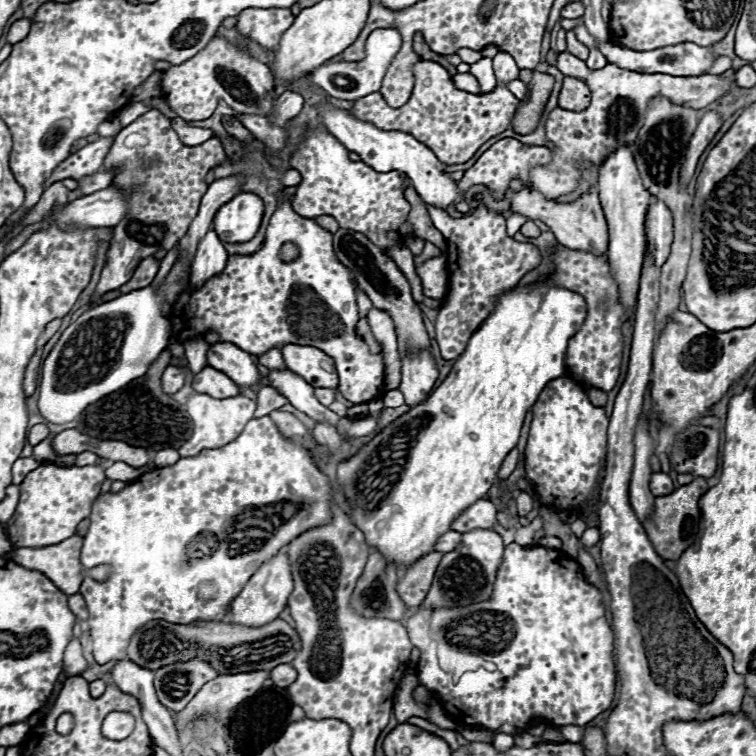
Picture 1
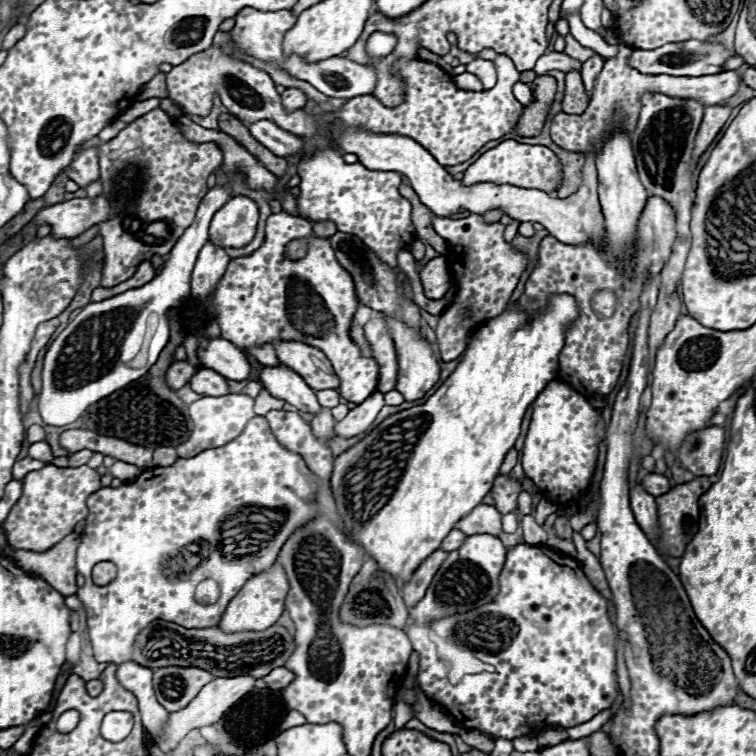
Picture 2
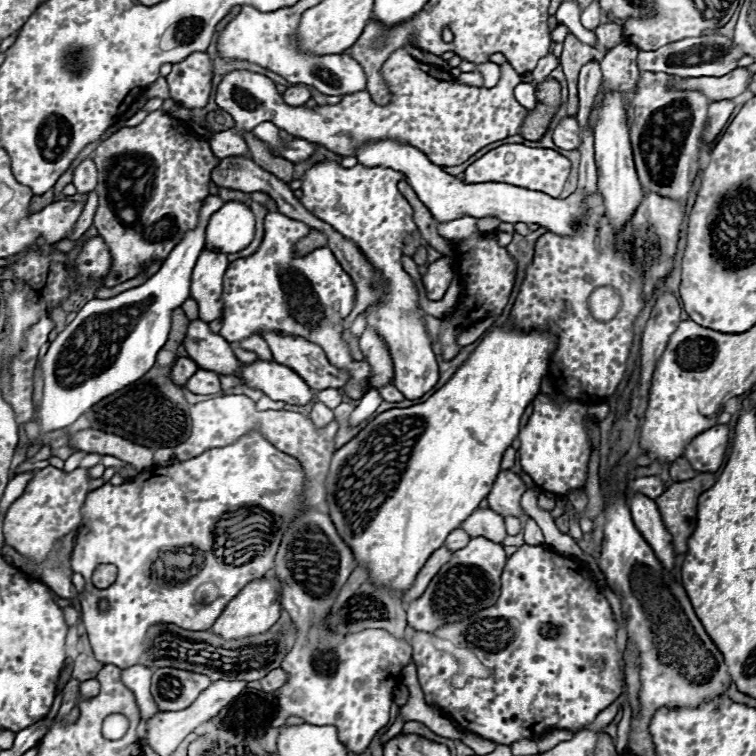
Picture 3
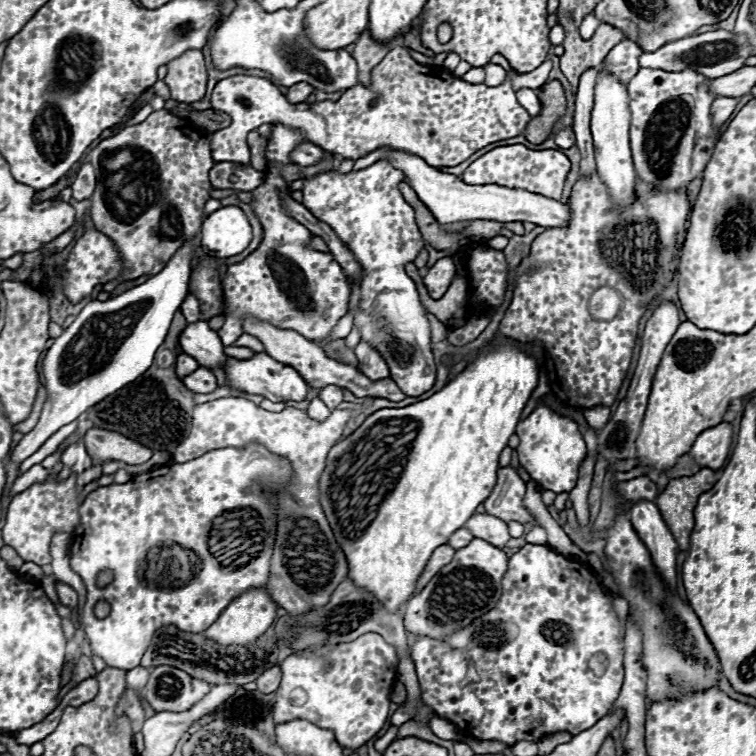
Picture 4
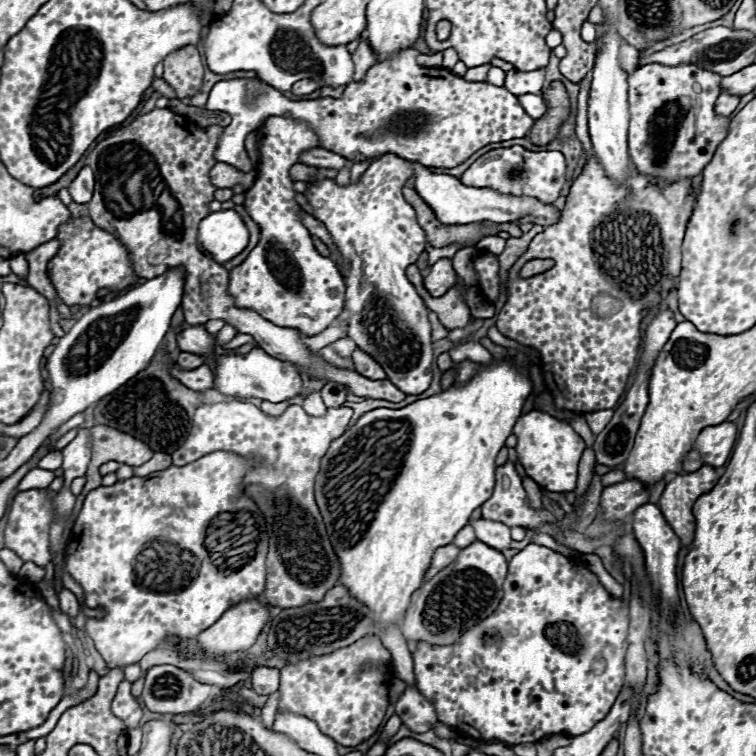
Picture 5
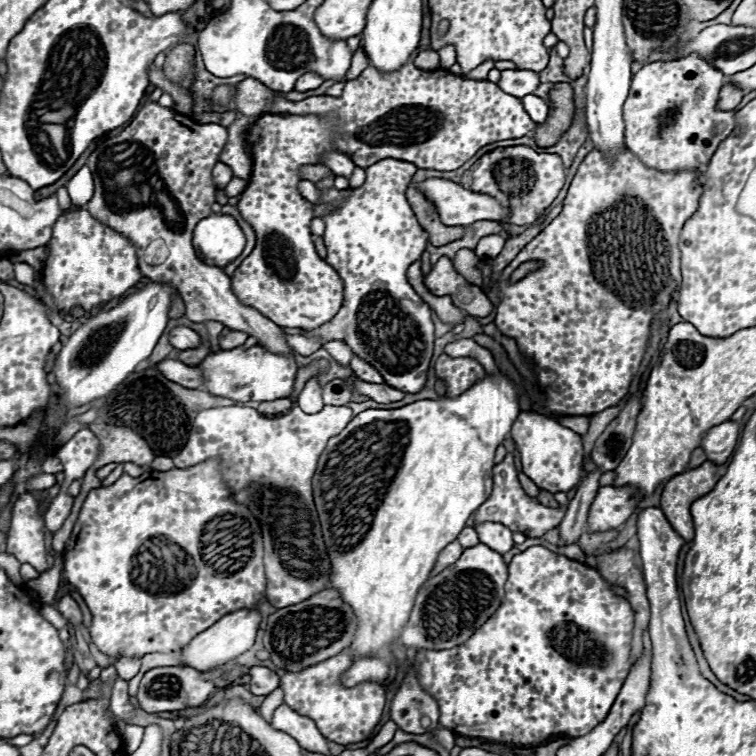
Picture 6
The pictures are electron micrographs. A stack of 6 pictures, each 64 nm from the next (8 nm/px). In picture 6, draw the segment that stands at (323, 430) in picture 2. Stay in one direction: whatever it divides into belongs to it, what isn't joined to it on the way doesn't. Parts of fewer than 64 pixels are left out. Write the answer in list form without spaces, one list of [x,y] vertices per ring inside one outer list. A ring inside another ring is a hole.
[[[308,380],[304,390],[298,396],[298,406],[306,412],[306,414],[316,414],[318,410],[322,410],[324,402],[322,402],[322,386],[316,380]]]

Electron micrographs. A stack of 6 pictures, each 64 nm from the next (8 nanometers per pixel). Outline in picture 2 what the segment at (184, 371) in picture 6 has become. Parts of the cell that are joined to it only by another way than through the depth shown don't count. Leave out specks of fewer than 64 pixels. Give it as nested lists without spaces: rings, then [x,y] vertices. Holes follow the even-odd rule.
[[[210,368],[196,370],[196,374],[190,378],[190,388],[198,394],[204,394],[204,396],[226,396],[226,394],[230,394],[228,380]]]

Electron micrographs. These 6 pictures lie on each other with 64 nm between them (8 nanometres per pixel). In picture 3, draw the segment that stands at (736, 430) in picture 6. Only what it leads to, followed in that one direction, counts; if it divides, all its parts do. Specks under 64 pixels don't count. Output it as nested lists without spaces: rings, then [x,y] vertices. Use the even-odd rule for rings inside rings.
[[[712,426],[704,430],[702,434],[694,436],[690,444],[684,448],[684,458],[690,462],[690,466],[702,474],[702,472],[716,472],[722,466],[724,452],[728,446],[728,426]]]

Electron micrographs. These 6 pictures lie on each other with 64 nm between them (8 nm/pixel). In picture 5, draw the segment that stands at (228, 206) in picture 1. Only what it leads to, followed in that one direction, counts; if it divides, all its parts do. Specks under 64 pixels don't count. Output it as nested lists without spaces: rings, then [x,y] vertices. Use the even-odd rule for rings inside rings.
[[[236,210],[208,214],[198,226],[198,244],[220,264],[232,260],[248,246],[248,228]]]

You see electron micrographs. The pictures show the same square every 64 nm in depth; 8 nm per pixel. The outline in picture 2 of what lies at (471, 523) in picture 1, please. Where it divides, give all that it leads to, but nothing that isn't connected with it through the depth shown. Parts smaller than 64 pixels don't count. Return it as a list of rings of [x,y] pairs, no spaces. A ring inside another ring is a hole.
[[[478,504],[466,518],[456,522],[456,528],[462,530],[464,534],[492,534],[500,536],[502,526],[500,526],[500,512],[490,506],[490,504]]]

